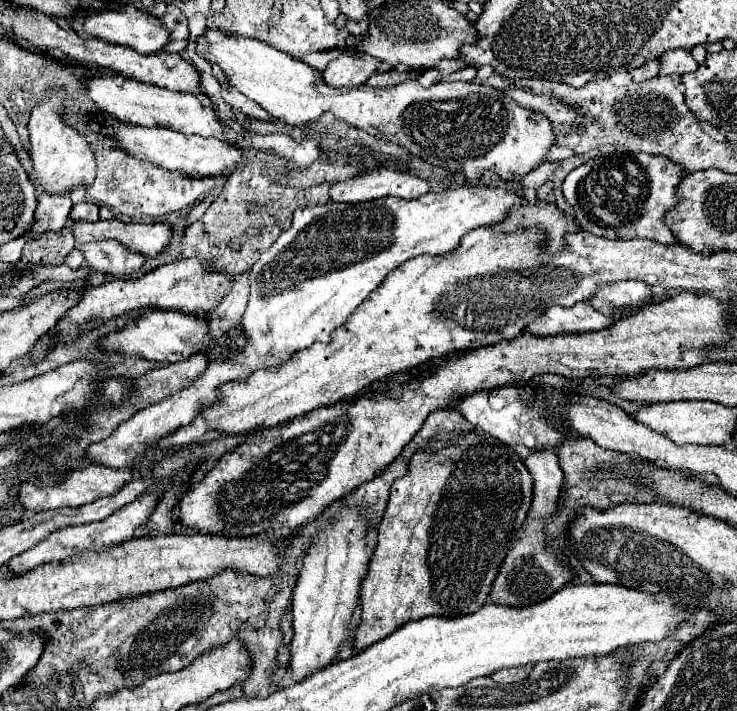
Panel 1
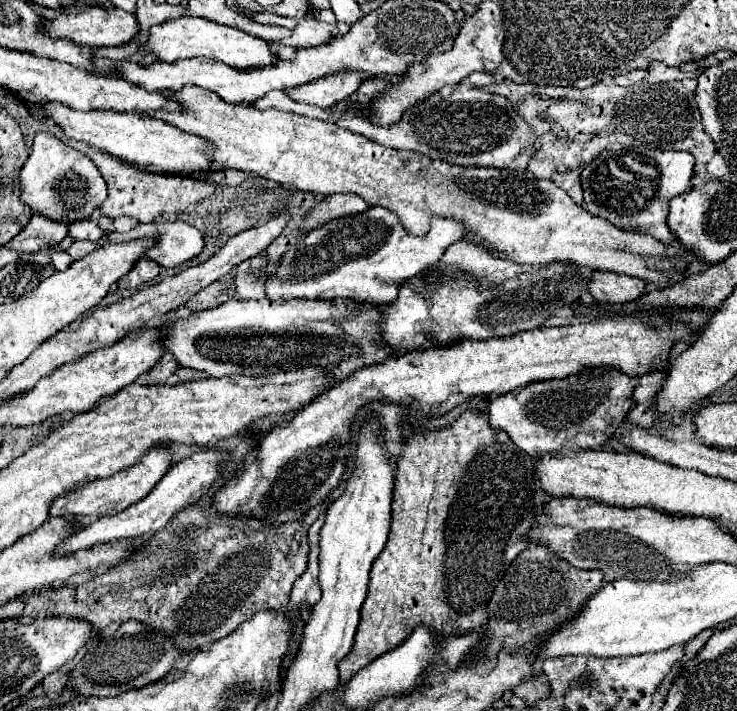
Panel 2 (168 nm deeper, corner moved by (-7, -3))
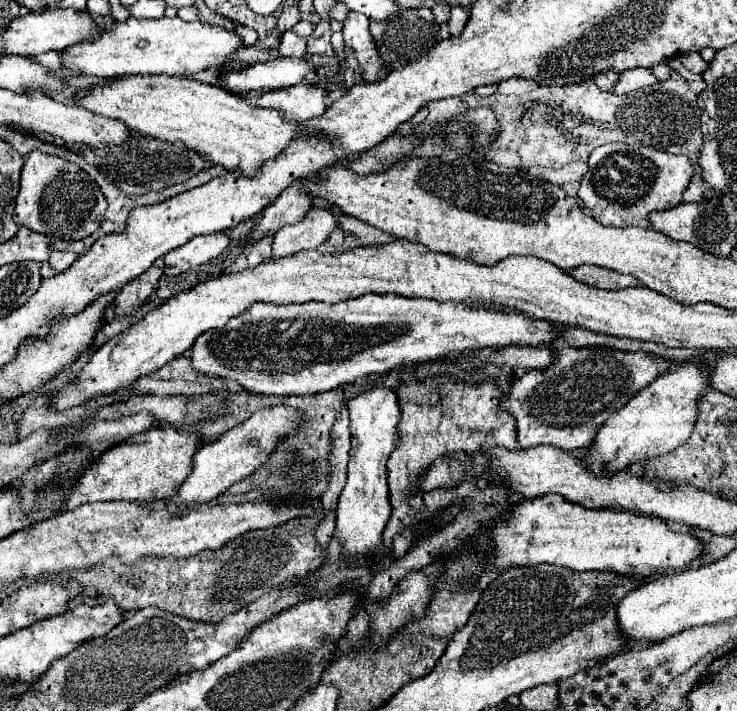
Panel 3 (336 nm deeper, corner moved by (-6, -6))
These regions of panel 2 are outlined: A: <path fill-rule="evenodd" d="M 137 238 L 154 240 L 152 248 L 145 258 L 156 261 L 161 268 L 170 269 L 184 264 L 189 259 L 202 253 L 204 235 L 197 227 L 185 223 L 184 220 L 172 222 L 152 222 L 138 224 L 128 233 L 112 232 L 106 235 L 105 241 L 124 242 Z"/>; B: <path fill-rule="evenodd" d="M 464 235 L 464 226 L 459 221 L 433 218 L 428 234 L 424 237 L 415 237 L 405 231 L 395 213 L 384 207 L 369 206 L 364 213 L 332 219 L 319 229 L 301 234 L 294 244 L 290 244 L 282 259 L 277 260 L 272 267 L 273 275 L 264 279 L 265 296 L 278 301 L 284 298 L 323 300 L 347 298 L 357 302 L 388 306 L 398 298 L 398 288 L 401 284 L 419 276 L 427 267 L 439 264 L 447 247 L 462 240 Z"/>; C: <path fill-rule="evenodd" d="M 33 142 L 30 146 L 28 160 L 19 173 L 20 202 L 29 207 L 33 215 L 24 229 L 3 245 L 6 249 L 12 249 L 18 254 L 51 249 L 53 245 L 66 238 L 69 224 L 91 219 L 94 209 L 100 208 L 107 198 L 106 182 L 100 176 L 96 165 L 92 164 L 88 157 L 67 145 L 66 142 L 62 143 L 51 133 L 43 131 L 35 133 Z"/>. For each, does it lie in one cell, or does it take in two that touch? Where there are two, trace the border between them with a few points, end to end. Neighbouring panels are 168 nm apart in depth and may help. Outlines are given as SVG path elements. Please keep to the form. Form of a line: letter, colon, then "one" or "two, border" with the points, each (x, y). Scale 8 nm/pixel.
A: one
B: one
C: two, border (33, 214), (40, 214), (51, 220), (63, 221), (68, 224)

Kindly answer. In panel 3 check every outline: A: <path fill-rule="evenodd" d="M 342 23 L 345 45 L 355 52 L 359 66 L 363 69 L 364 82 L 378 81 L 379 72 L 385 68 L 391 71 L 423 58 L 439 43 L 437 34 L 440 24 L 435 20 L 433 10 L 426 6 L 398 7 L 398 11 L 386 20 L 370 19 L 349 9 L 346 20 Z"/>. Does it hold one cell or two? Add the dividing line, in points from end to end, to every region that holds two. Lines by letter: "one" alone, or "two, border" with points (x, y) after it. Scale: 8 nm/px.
A: two, border (370, 19), (369, 33), (380, 59), (386, 67)

